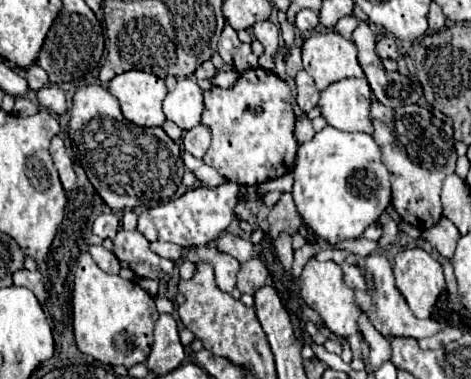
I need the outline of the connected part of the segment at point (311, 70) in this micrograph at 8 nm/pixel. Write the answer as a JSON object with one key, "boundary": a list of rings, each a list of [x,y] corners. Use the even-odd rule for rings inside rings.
{"boundary":[[[333,30],[319,32],[303,42],[303,68],[315,80],[315,86],[319,92],[325,90],[329,84],[339,82],[343,78],[349,78],[349,76],[363,78],[365,76],[359,62],[357,62],[357,46]]]}

